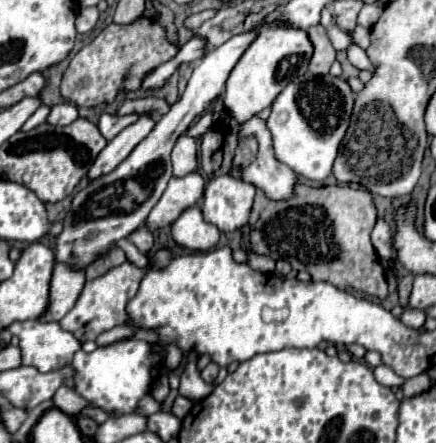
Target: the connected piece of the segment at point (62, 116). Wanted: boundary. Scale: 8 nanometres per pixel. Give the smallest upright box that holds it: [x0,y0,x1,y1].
[47,102,79,126]

